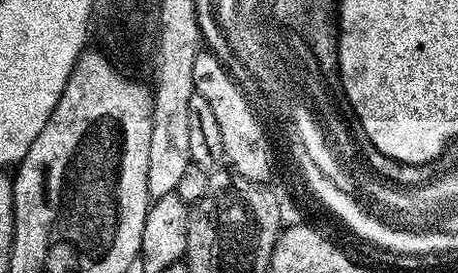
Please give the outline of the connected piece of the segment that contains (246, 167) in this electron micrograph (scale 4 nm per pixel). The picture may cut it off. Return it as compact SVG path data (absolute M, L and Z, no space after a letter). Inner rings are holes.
M212 50L199 51L195 57L195 65L192 66L192 76L196 95L203 97L203 101L207 101L208 107L215 112L219 133L223 133L224 162L244 179L259 185L259 165L275 165L275 159L259 159L259 151L271 149L271 142L265 136L265 126L258 112L241 91L238 80L231 77L228 69L220 63Z

